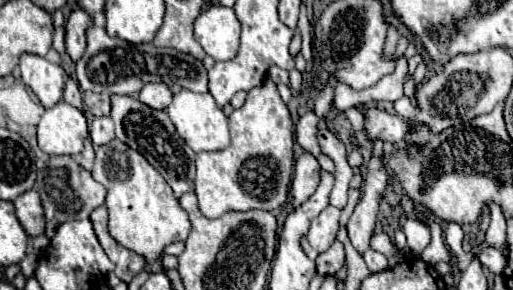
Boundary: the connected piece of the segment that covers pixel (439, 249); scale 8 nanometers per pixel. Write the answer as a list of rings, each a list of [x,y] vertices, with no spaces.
[[[418,213],[418,215],[420,215],[422,219],[428,219],[430,225],[432,225],[432,229],[430,229],[430,231],[432,231],[432,239],[430,239],[428,247],[422,251],[422,259],[424,259],[426,263],[430,263],[430,265],[436,265],[436,263],[440,263],[440,261],[452,265],[452,255],[450,255],[450,251],[448,251],[448,247],[446,247],[446,243],[444,243],[440,225],[438,225],[432,217],[428,217],[428,215],[422,215],[422,213]]]

